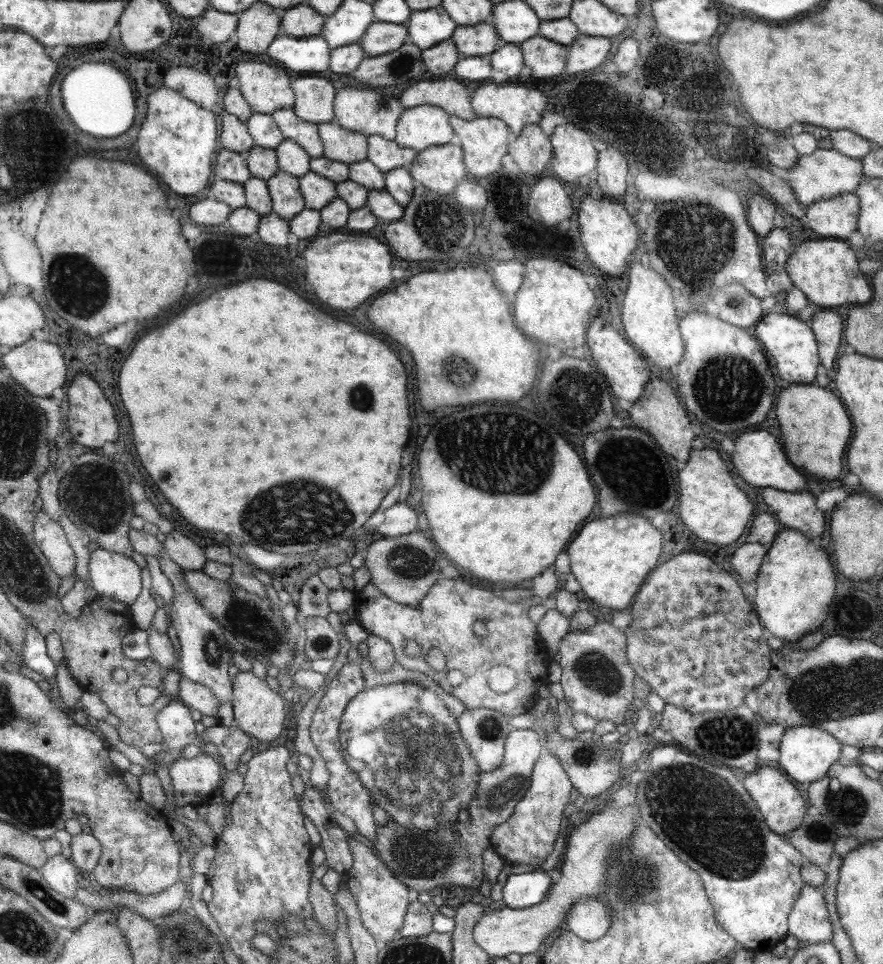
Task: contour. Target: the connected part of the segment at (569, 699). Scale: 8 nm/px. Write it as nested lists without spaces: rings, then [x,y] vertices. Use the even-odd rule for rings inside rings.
[[[598,622],[592,628],[586,630],[570,630],[565,638],[560,642],[559,652],[556,655],[556,661],[562,668],[560,684],[562,685],[565,701],[573,708],[574,712],[584,712],[592,716],[597,722],[608,720],[614,725],[624,724],[628,706],[634,700],[634,686],[632,680],[637,671],[632,670],[633,665],[629,663],[628,658],[628,640],[625,630],[615,628],[612,624]]]

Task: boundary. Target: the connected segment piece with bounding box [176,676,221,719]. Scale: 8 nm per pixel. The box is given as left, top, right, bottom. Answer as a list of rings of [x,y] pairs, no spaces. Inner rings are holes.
[[[182,676],[179,680],[179,690],[176,697],[180,702],[190,705],[190,708],[200,711],[203,716],[217,717],[217,711],[221,701],[213,692],[204,684],[192,682],[190,679]]]

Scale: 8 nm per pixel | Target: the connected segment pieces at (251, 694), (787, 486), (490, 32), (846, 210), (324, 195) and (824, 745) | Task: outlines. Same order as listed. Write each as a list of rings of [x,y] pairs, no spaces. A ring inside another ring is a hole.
[[[239,671],[234,676],[234,696],[231,700],[234,709],[234,720],[238,729],[244,731],[249,737],[254,736],[260,742],[270,743],[280,736],[284,730],[284,700],[276,694],[276,690],[268,688],[268,682],[256,678],[252,671]]]
[[[748,432],[736,440],[736,450],[734,450],[734,466],[738,474],[752,486],[760,488],[776,488],[784,492],[802,492],[806,486],[804,476],[788,462],[782,444],[768,432]]]
[[[492,21],[472,26],[457,26],[453,40],[464,57],[483,57],[496,51],[498,42],[496,26]]]
[[[854,193],[818,200],[806,207],[806,224],[822,238],[848,238],[860,220],[861,200]]]
[[[308,172],[300,178],[300,190],[305,200],[305,208],[322,210],[332,202],[337,194],[337,183],[328,180],[314,172]]]
[[[796,726],[788,728],[783,734],[779,748],[779,763],[788,776],[792,776],[795,782],[816,782],[824,779],[829,774],[830,767],[840,758],[840,743],[833,734],[825,732],[824,729],[812,728],[812,726]]]

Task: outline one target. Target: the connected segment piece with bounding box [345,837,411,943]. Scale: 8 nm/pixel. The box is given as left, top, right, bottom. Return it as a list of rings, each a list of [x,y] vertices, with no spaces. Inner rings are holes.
[[[350,837],[348,845],[352,851],[353,866],[345,876],[348,888],[356,896],[362,924],[374,937],[374,940],[385,943],[391,941],[395,936],[399,936],[401,928],[404,926],[406,912],[411,903],[408,898],[410,888],[406,884],[402,884],[402,881],[394,878],[392,872],[377,857],[367,842]]]

